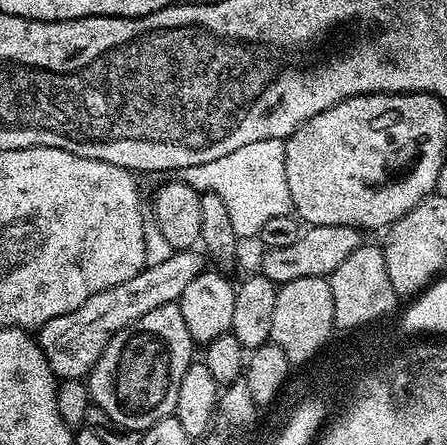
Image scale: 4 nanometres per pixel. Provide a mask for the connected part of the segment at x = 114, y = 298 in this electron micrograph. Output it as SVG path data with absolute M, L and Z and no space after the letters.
M197 250L171 252L163 263L146 266L132 279L89 296L75 311L48 319L48 323L37 330L36 340L44 351L55 378L85 378L116 331L122 330L128 323L135 322L149 311L154 311L156 307L175 304L192 279L204 271L204 263L206 264L205 256Z

